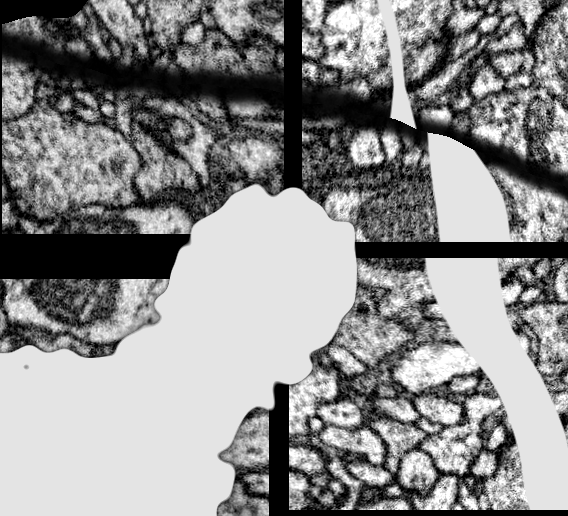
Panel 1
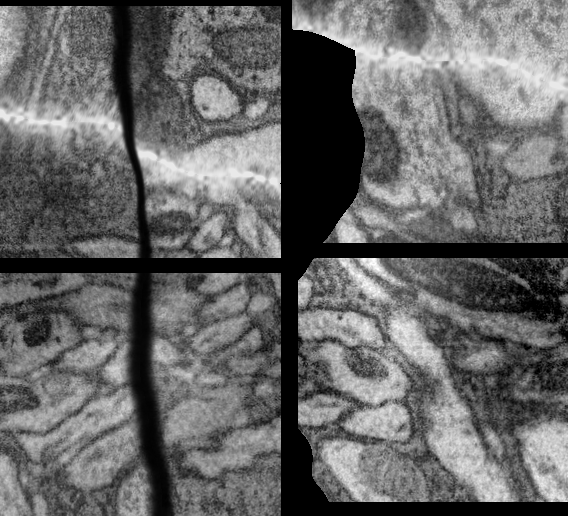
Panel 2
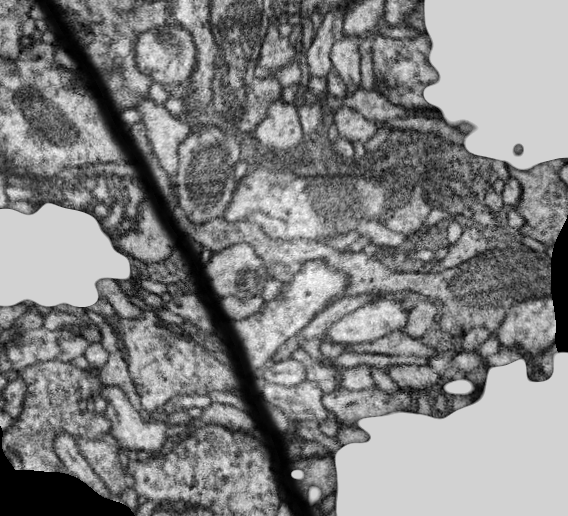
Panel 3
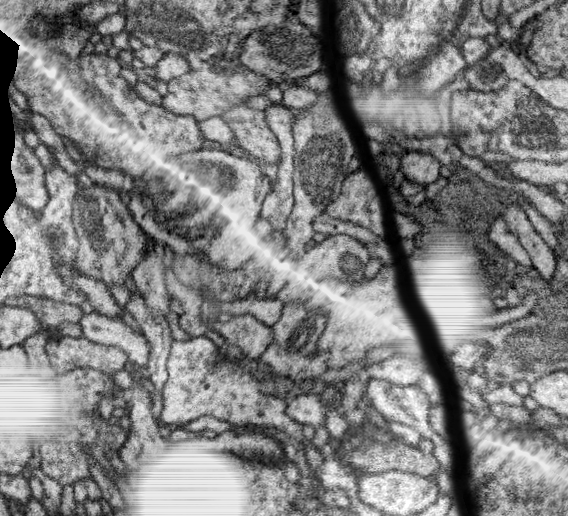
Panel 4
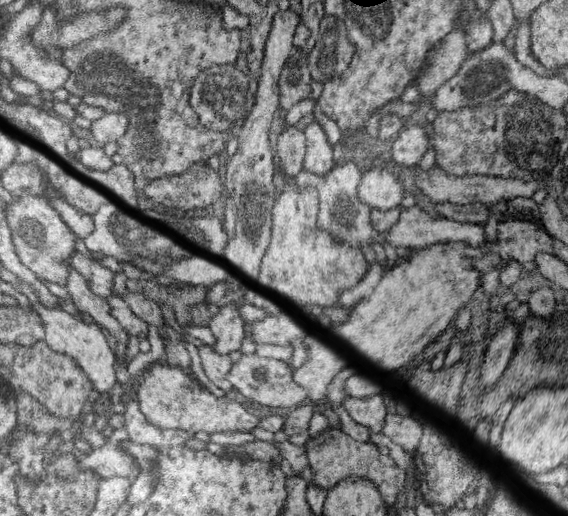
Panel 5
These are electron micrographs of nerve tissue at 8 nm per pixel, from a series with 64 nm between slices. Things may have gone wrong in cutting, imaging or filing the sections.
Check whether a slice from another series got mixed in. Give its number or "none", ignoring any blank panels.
2

